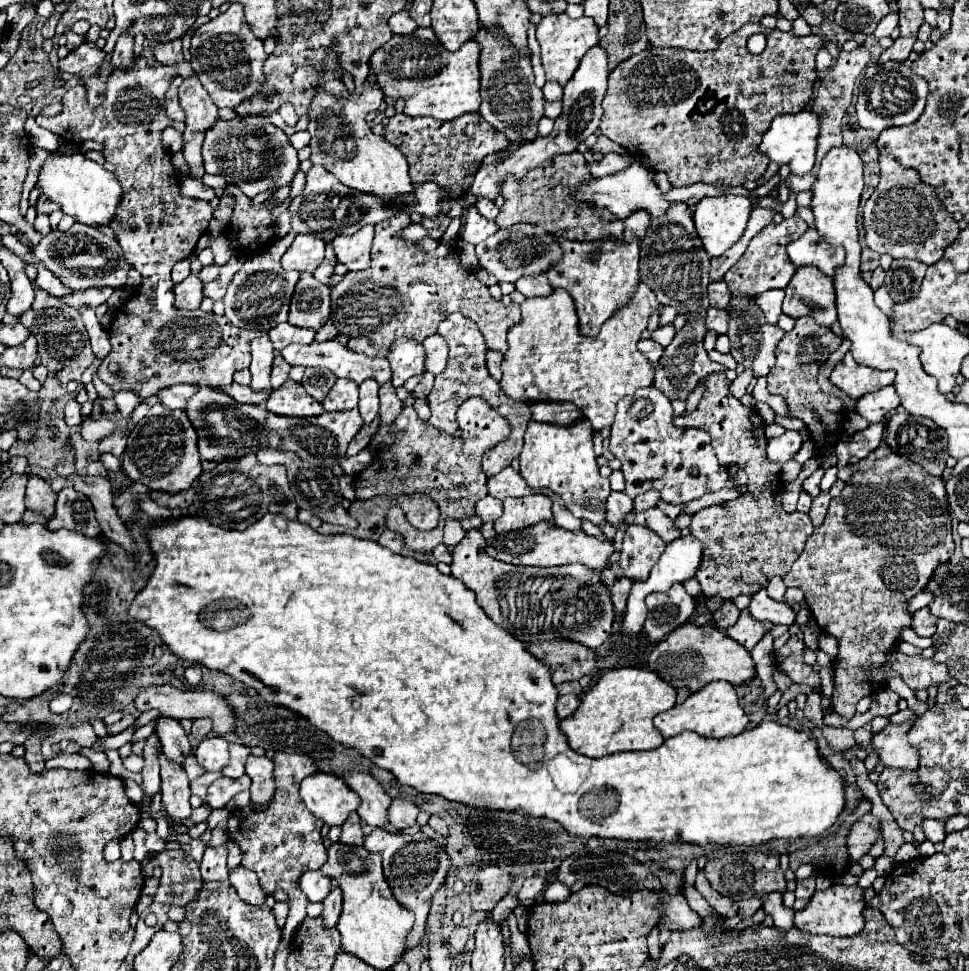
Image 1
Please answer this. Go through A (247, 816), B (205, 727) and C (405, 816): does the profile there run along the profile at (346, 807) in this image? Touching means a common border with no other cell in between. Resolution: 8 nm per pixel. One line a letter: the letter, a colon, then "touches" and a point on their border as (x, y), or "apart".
A: touches (303, 800)
B: apart
C: apart

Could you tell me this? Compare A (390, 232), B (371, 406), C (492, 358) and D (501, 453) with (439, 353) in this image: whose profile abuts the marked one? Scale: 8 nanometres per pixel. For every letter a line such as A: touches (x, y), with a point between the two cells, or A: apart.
A: touches (428, 337)
B: apart
C: apart
D: touches (448, 351)

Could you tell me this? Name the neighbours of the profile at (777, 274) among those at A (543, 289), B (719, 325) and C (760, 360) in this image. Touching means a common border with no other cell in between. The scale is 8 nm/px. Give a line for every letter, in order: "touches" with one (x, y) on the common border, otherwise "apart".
A: apart
B: apart
C: touches (743, 293)

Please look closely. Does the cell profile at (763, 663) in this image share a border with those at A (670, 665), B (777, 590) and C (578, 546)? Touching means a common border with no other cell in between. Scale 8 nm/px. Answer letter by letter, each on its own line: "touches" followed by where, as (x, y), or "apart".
A: touches (753, 662)
B: apart
C: apart

